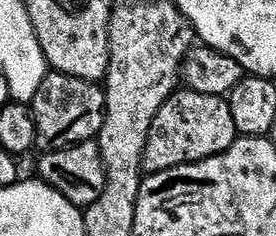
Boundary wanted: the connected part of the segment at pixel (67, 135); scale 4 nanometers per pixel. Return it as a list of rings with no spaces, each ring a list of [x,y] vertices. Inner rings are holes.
[[[48,73],[47,79],[41,84],[35,101],[30,103],[29,109],[35,115],[35,133],[40,143],[44,142],[47,148],[75,148],[80,144],[87,144],[90,140],[98,139],[99,130],[102,128],[103,118],[106,115],[106,96],[102,85],[86,82],[77,76]]]

